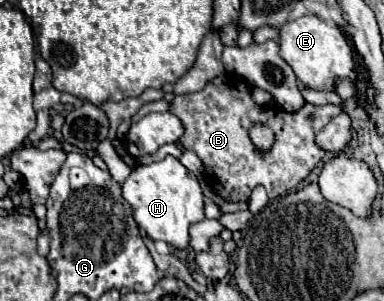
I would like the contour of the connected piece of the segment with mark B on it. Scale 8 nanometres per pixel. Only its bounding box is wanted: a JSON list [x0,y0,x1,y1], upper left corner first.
[171,75,339,203]

